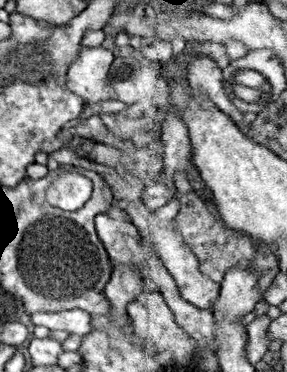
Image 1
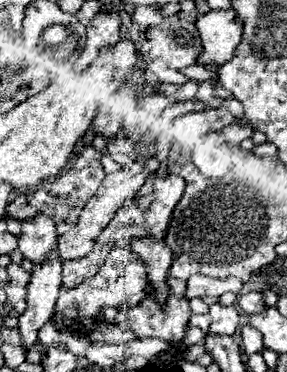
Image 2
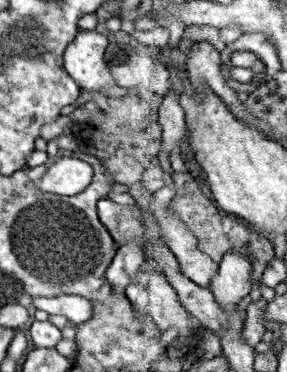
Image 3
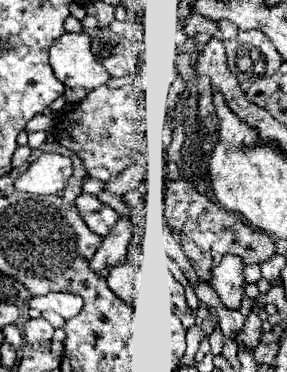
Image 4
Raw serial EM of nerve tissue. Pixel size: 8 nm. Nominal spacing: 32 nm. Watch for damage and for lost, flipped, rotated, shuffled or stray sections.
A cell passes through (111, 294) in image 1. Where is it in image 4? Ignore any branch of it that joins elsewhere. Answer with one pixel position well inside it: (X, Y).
(114, 250)

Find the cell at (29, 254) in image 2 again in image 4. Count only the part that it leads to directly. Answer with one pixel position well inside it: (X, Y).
(229, 281)

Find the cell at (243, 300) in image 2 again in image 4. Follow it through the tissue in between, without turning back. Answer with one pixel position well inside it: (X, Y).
(2, 314)

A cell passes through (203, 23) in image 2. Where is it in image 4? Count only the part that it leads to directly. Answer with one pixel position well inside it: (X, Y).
(71, 58)

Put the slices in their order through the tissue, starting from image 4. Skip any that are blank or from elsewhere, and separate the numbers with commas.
4, 3, 1, 2

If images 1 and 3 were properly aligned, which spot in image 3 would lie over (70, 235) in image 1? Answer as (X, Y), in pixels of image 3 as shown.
(69, 219)

